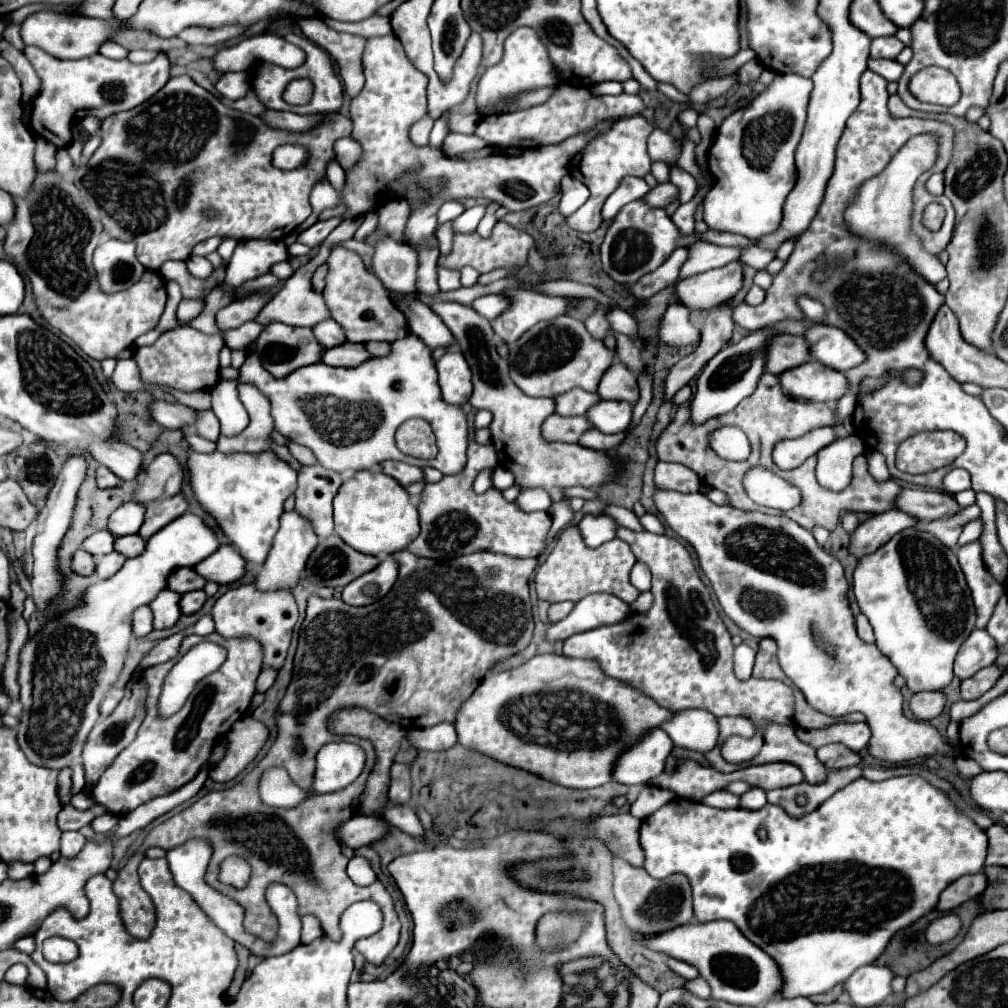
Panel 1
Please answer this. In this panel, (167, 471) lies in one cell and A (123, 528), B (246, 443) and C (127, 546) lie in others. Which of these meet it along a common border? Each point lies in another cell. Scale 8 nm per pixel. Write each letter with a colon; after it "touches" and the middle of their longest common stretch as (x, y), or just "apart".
A: touches (139, 501)
B: apart
C: apart

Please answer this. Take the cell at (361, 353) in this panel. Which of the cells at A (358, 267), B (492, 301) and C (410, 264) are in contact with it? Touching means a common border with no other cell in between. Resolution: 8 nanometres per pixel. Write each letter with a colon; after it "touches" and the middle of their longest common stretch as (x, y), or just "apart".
A: touches (356, 342)
B: apart
C: apart

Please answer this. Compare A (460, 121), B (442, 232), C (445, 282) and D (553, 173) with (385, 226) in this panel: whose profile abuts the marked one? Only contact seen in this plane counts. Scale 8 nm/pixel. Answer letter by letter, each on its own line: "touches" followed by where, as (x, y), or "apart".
A: apart
B: apart
C: apart
D: touches (407, 219)

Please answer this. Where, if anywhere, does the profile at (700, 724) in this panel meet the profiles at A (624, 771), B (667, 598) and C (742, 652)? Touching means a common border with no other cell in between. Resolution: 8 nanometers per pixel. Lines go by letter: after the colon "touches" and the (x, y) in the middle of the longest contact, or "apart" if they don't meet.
A: touches (668, 736)
B: touches (697, 708)
C: apart

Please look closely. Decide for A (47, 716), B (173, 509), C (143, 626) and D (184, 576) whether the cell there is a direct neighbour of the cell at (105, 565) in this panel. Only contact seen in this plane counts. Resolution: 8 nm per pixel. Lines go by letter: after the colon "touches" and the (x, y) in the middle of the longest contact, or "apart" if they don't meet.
A: touches (114, 574)
B: apart
C: apart
D: apart

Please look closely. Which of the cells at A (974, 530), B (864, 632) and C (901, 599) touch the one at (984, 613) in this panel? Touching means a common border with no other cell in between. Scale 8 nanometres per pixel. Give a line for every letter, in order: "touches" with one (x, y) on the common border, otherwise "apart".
A: touches (969, 541)
B: apart
C: touches (968, 587)

